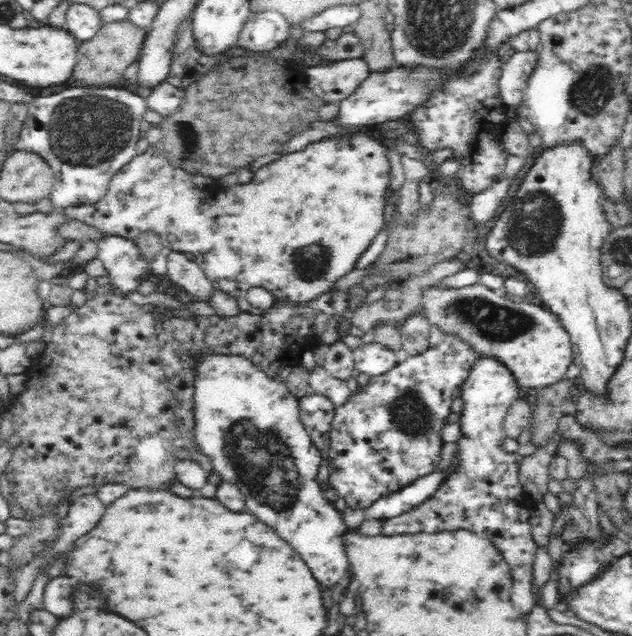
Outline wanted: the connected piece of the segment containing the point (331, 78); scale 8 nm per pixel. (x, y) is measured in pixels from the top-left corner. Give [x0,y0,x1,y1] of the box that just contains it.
[305,57,371,103]

